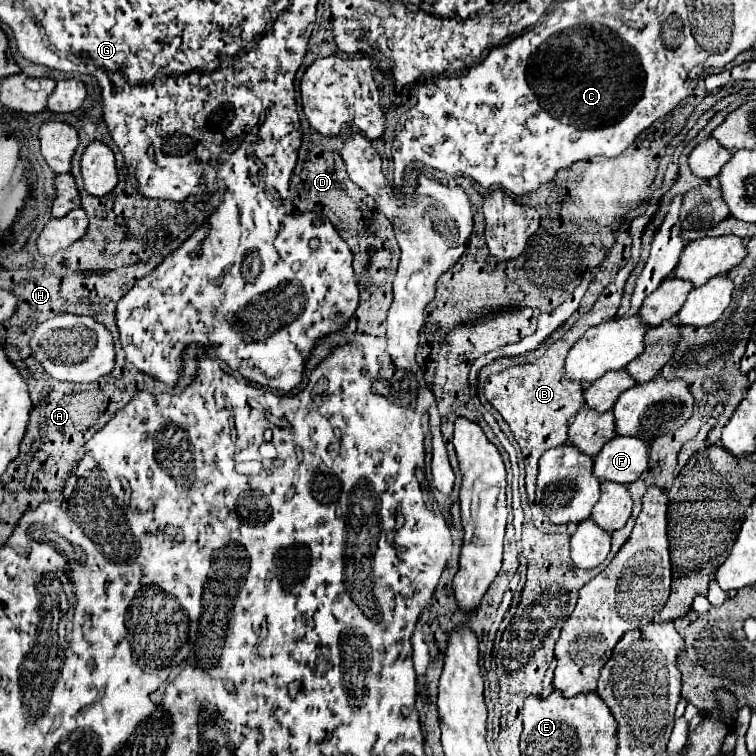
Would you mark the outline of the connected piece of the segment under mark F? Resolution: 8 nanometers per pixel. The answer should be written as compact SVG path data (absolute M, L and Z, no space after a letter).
M616 436L594 456L594 476L618 484L630 484L648 468L648 446L640 438Z

